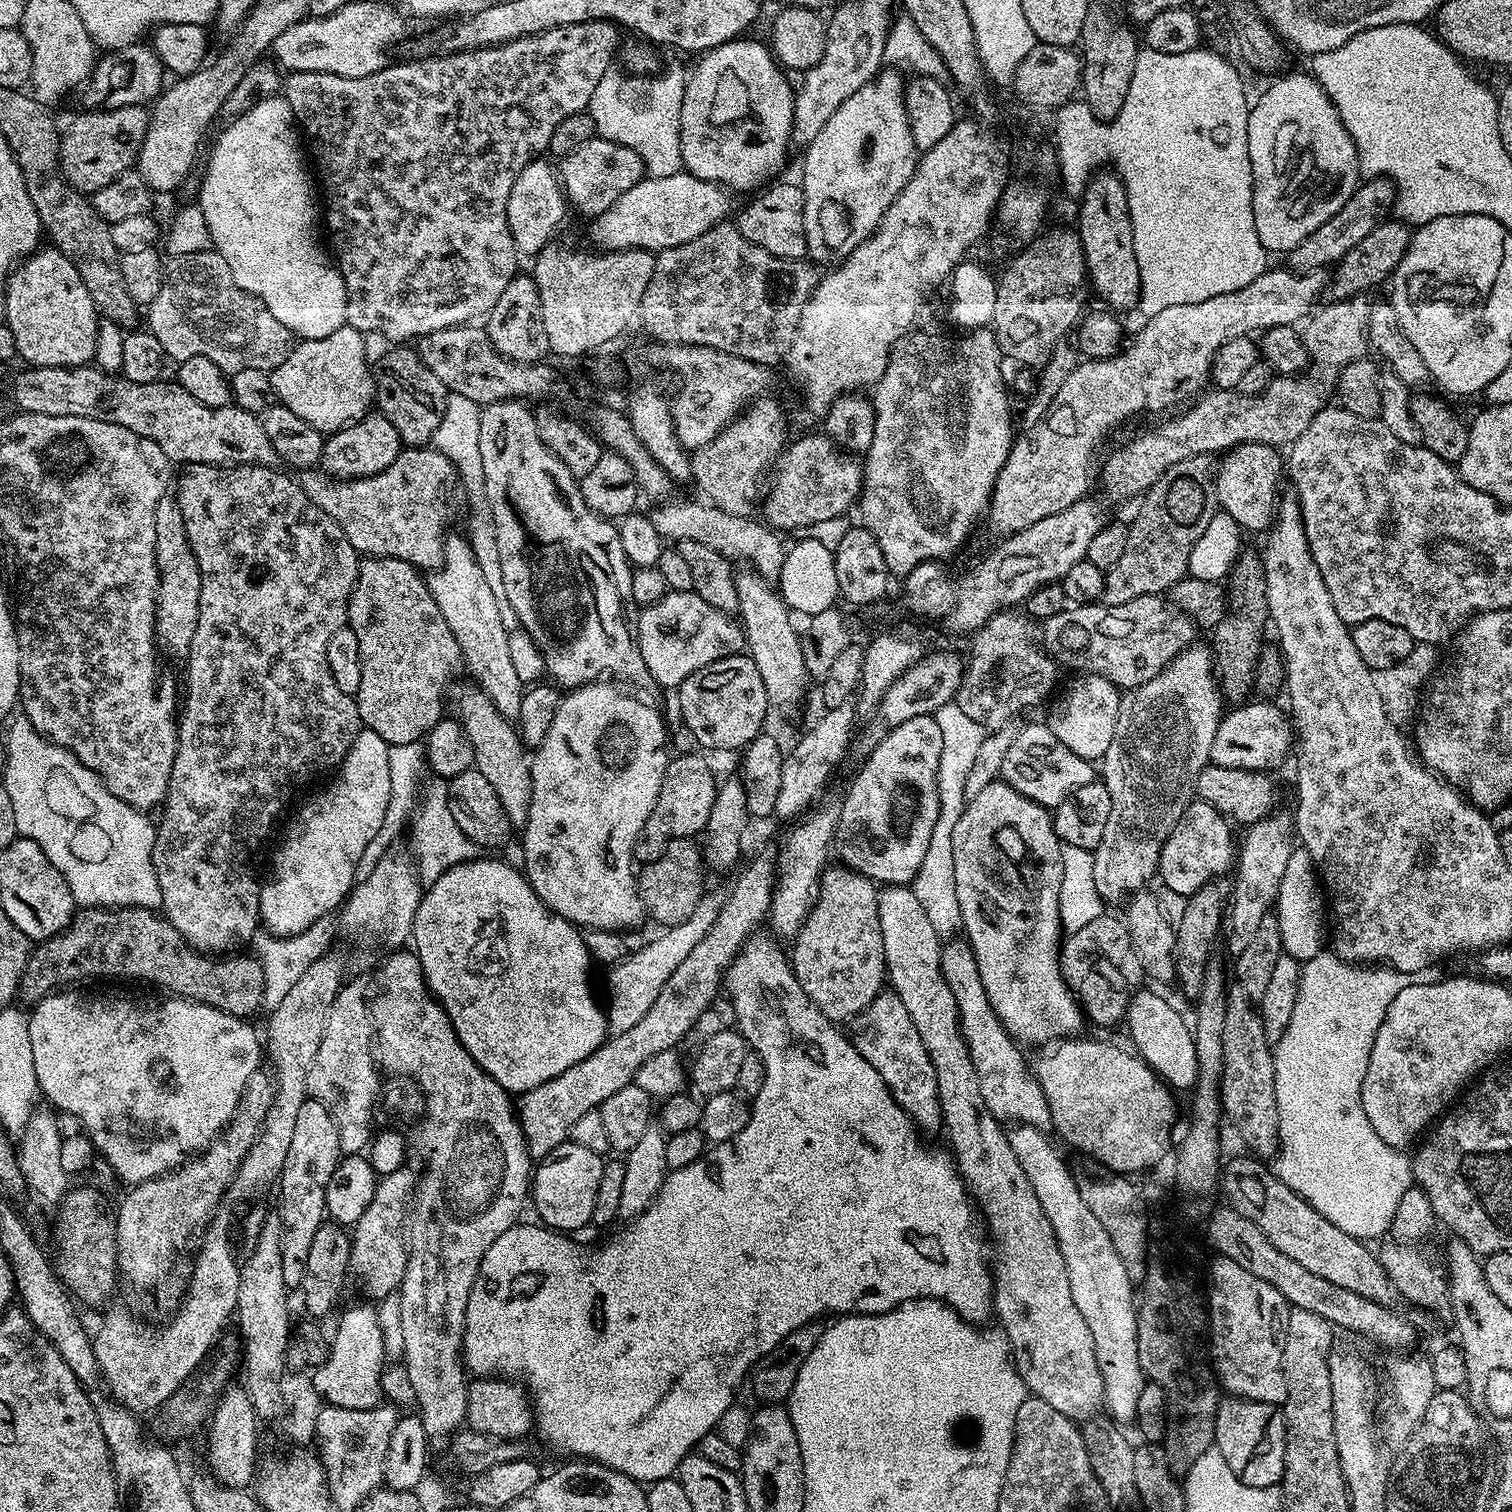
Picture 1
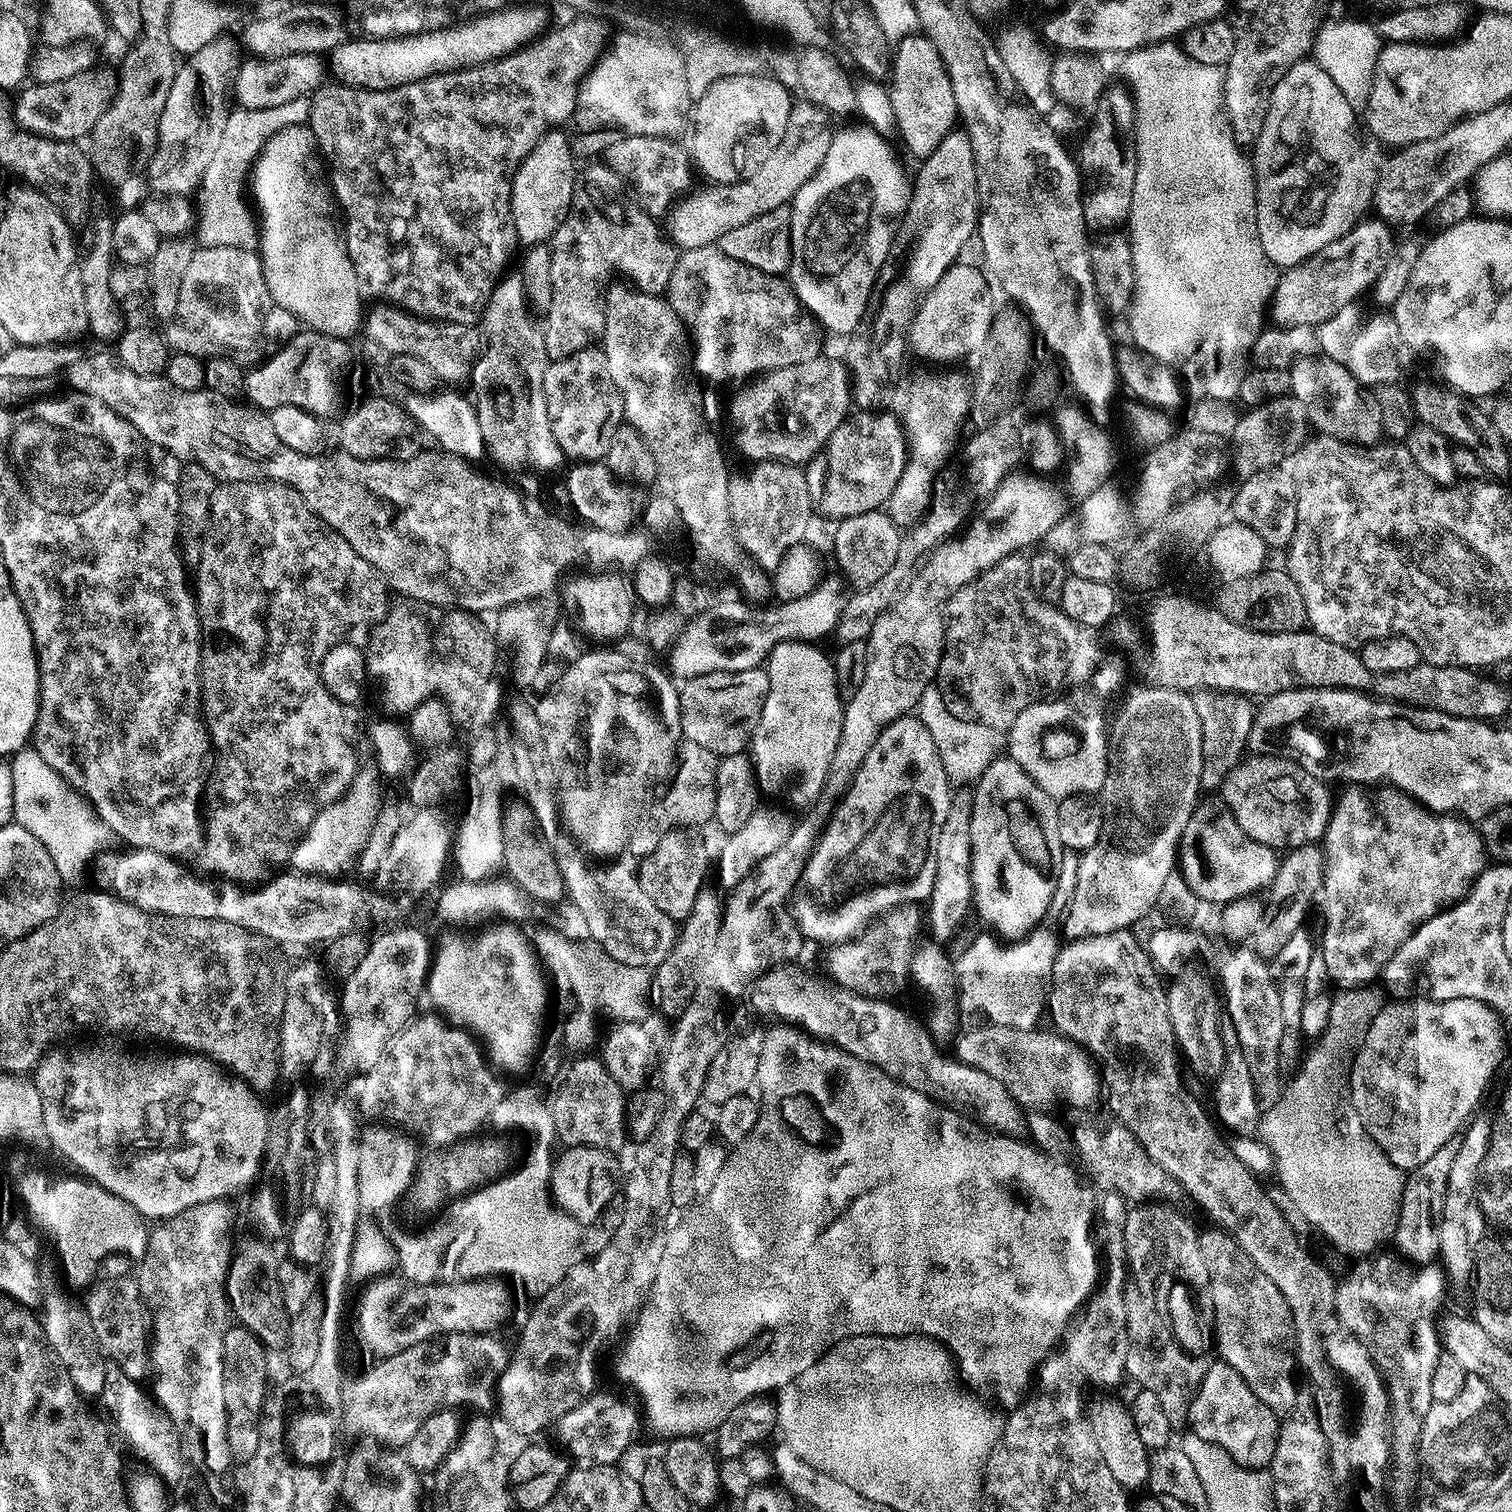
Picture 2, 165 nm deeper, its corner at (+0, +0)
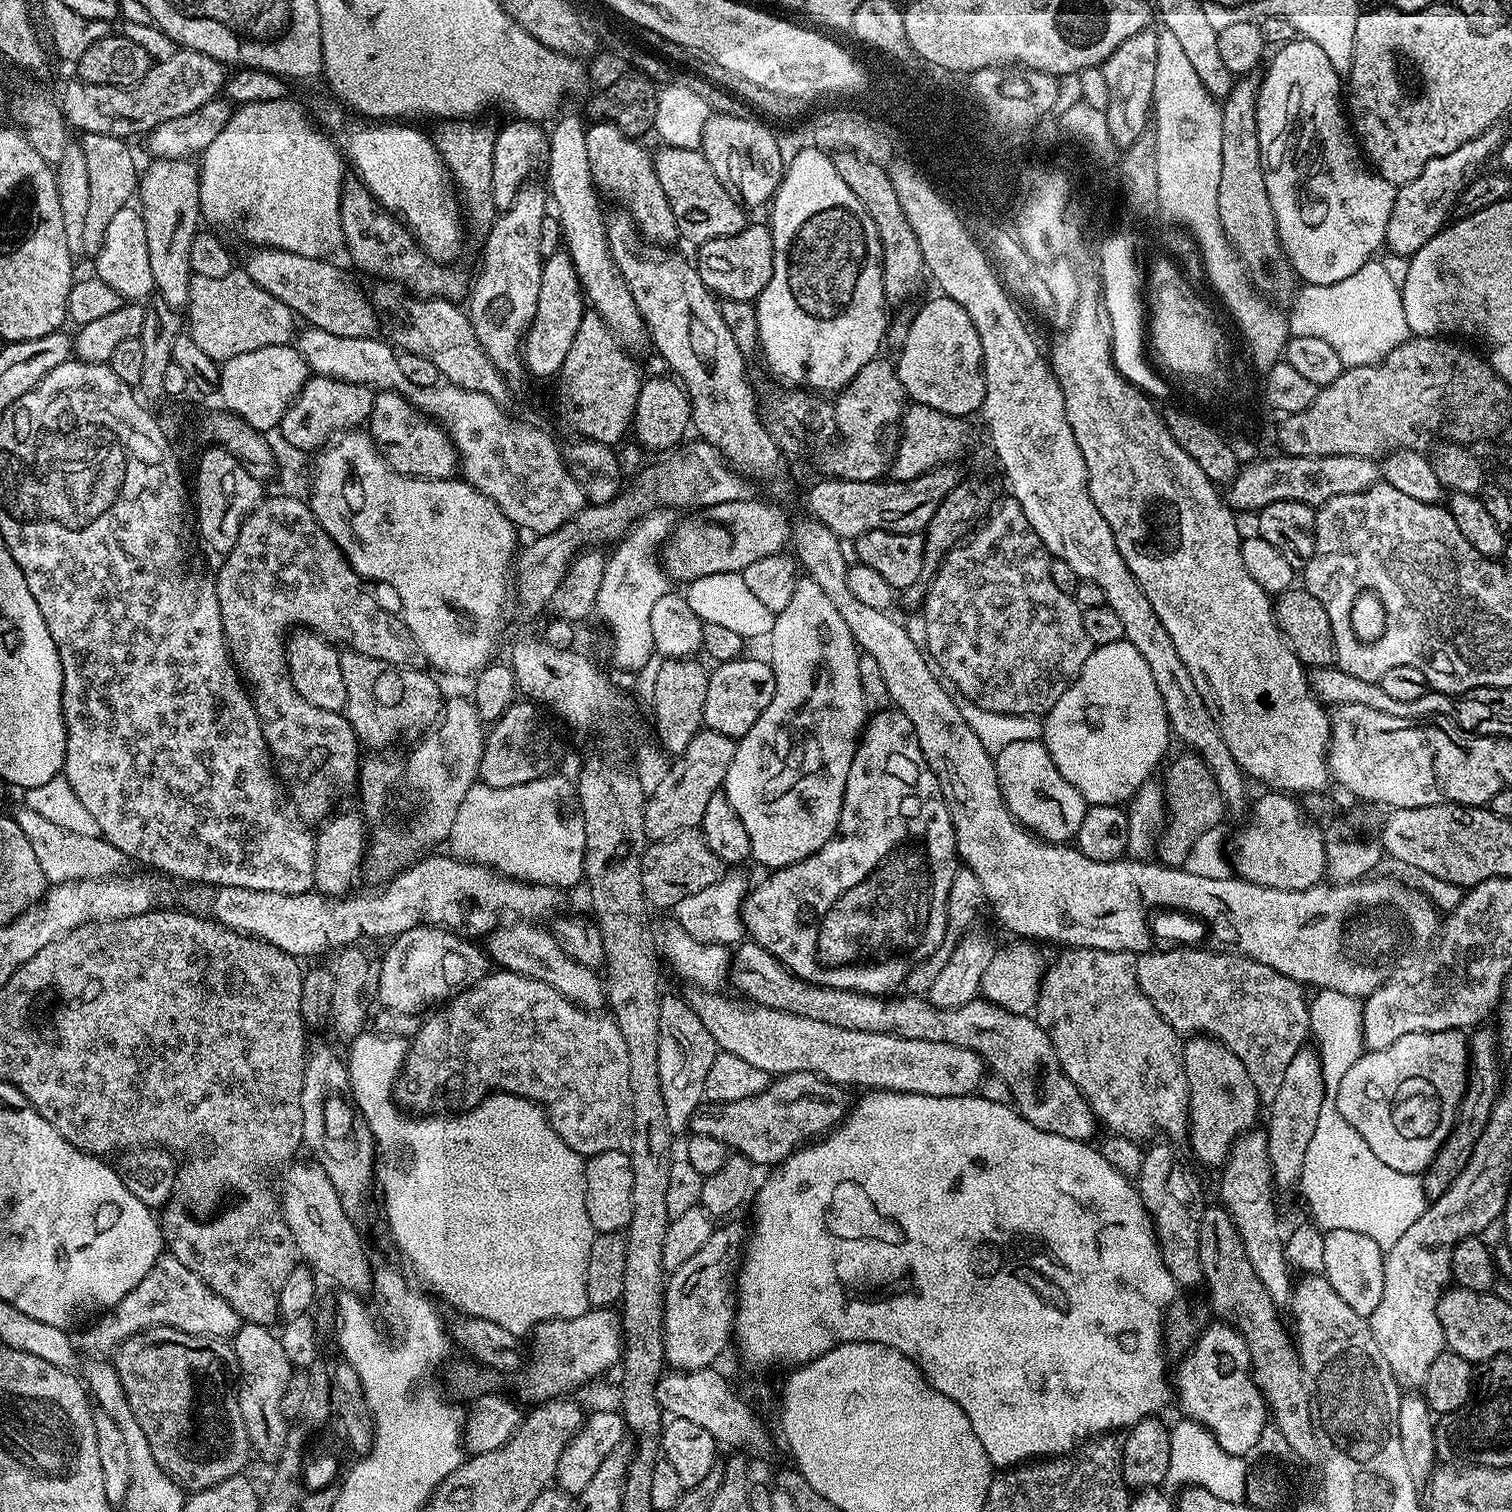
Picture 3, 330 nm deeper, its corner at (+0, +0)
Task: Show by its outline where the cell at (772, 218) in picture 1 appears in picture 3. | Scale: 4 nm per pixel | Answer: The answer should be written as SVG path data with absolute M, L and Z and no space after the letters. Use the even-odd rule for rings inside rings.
M749 223L738 234L708 240L699 245L699 270L702 282L717 297L724 300L755 301L762 294L774 270L774 238L767 223Z

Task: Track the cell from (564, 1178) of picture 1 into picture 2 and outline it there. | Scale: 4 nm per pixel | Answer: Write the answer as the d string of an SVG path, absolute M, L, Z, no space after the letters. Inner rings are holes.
M571 1146L563 1149L564 1153L559 1153L558 1167L554 1172L554 1200L557 1205L563 1206L567 1211L580 1221L581 1225L588 1226L601 1219L608 1204L612 1199L617 1199L618 1189L622 1184L622 1176L620 1180L620 1164L616 1161L617 1157L611 1152L602 1150L601 1148L573 1148Z

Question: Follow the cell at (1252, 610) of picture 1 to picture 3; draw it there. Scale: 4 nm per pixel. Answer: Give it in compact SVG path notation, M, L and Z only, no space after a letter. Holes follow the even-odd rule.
M1184 750L1181 753L1172 765L1167 765L1168 780L1163 781L1166 831L1160 836L1158 860L1164 866L1184 865L1190 854L1190 846L1194 846L1194 842L1198 842L1198 838L1206 834L1206 830L1217 827L1221 823L1220 819L1226 816L1224 799L1216 789L1206 762L1202 762L1202 758L1195 752Z

